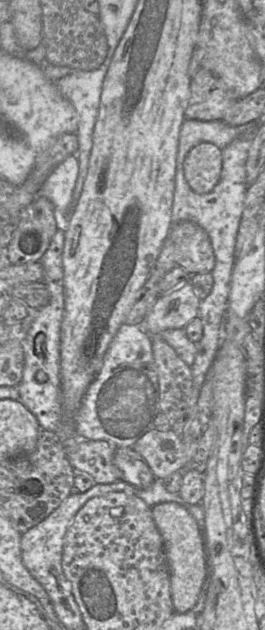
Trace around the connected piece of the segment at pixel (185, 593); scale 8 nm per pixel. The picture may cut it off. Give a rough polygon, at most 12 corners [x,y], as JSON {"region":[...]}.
{"region":[[179,503],[151,513],[173,611],[195,606],[206,578],[202,536]]}

